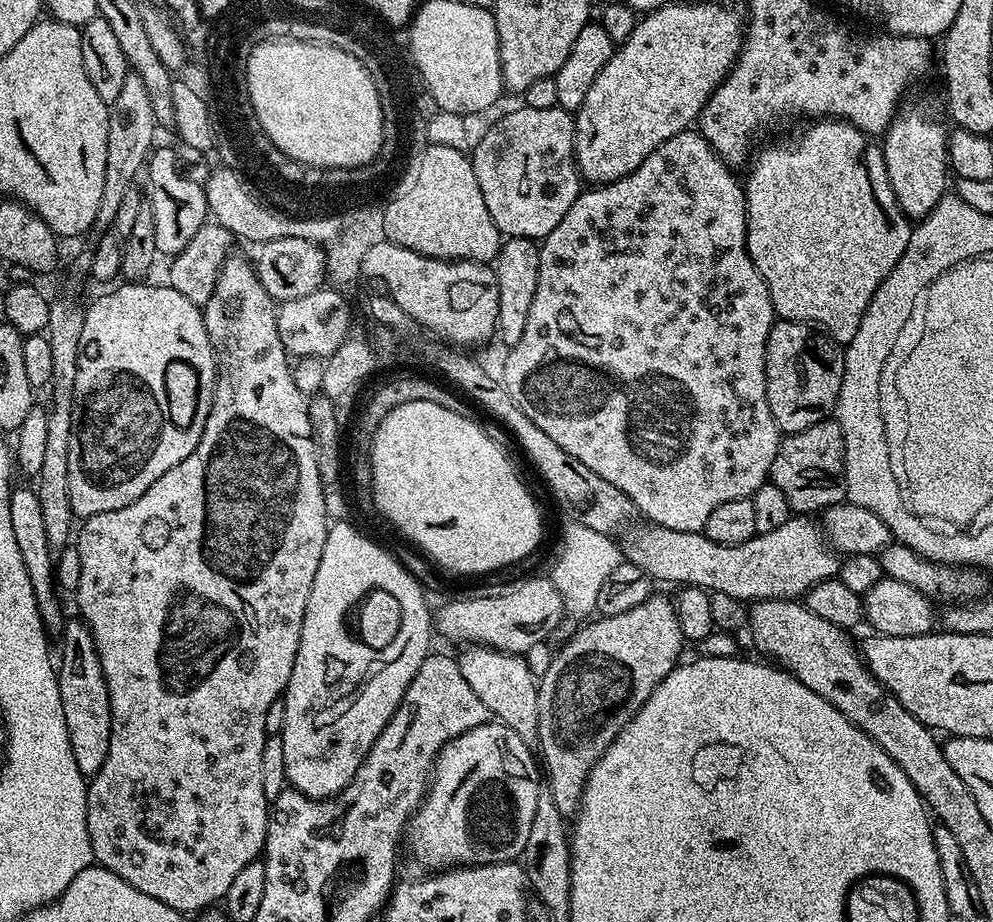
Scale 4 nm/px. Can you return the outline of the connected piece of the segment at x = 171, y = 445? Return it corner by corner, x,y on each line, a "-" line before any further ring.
117,283
108,290
113,292
98,297
84,312
70,434
68,489
76,518
122,510
142,498
166,470
174,470
198,446
210,414
216,389
216,353
206,334
201,305
190,302
167,283
148,283

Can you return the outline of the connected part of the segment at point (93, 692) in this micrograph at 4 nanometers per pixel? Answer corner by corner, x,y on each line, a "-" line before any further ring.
79,618
69,619
62,633
64,641
58,652
58,690
62,694
62,714
66,714
66,730
70,734
70,746
74,750
74,762
86,778
91,778
102,770
106,754
110,750
110,698
106,690
106,678
102,674
102,662
94,646
92,631

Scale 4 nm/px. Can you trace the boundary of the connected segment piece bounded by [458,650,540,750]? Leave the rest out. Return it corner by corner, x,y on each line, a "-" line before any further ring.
464,650
461,652
464,653
459,653
458,659
462,678
466,678
466,682
470,682
470,690
474,690
474,694
478,694
478,698
482,698
482,702
486,702
489,713
499,723
510,726
510,730
514,730
514,734
518,734
518,738
522,738
522,742
526,742
529,748
539,749
538,698
540,694
537,677
533,676
532,671
529,670
527,659
520,654
505,654
495,650

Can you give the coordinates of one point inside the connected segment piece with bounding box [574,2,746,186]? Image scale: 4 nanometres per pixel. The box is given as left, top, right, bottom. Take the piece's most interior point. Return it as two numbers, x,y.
656,84

